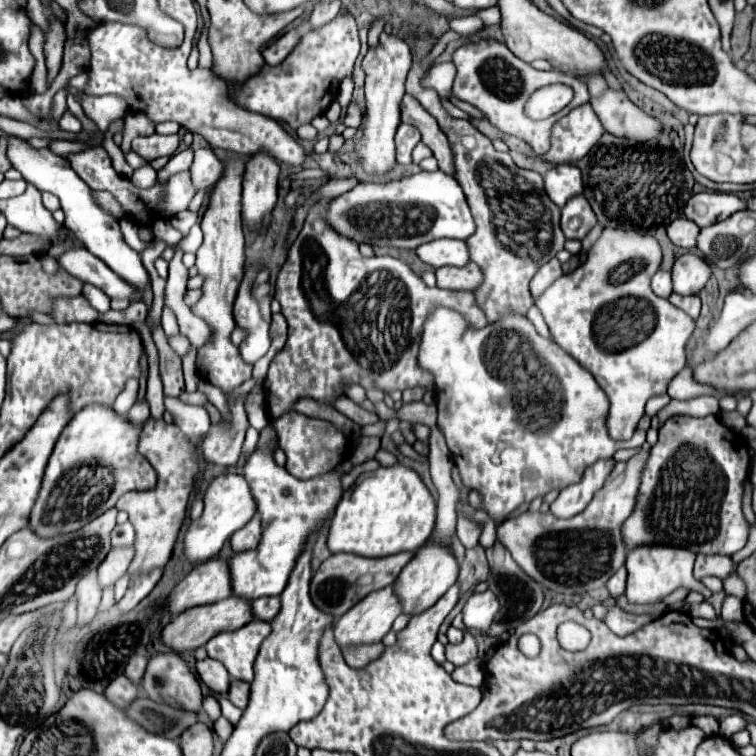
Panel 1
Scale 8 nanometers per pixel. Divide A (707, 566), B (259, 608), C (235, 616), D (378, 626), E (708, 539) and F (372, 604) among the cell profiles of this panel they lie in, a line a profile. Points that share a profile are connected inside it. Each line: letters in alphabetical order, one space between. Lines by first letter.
A
B
C
D F
E

